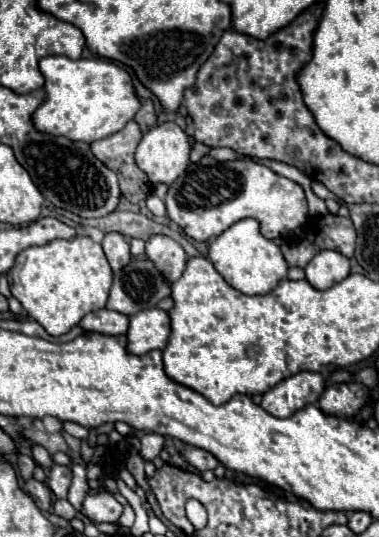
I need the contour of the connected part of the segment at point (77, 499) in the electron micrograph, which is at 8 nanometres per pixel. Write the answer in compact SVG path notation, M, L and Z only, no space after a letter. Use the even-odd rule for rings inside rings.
M72 463L70 465L74 477L72 477L72 487L68 491L68 501L72 503L72 507L76 511L82 509L82 501L88 493L88 479L86 479L86 467L84 465L78 465L78 463Z

